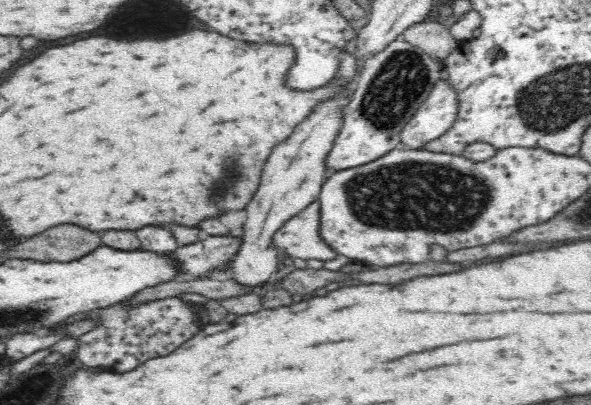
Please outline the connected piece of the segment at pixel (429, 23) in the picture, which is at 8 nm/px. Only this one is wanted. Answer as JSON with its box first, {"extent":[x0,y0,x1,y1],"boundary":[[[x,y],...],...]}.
{"extent":[400,17,459,61],"boundary":[[[432,17],[408,27],[400,39],[423,49],[433,58],[441,61],[445,60],[459,44],[448,29]]]}

